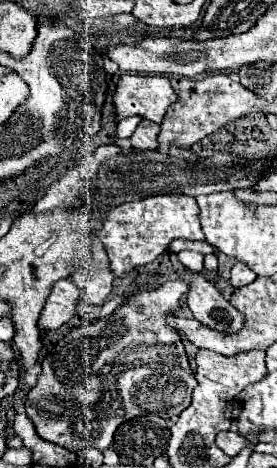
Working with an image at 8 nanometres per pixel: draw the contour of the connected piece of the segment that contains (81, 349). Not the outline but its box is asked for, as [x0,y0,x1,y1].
[25,281,197,451]

